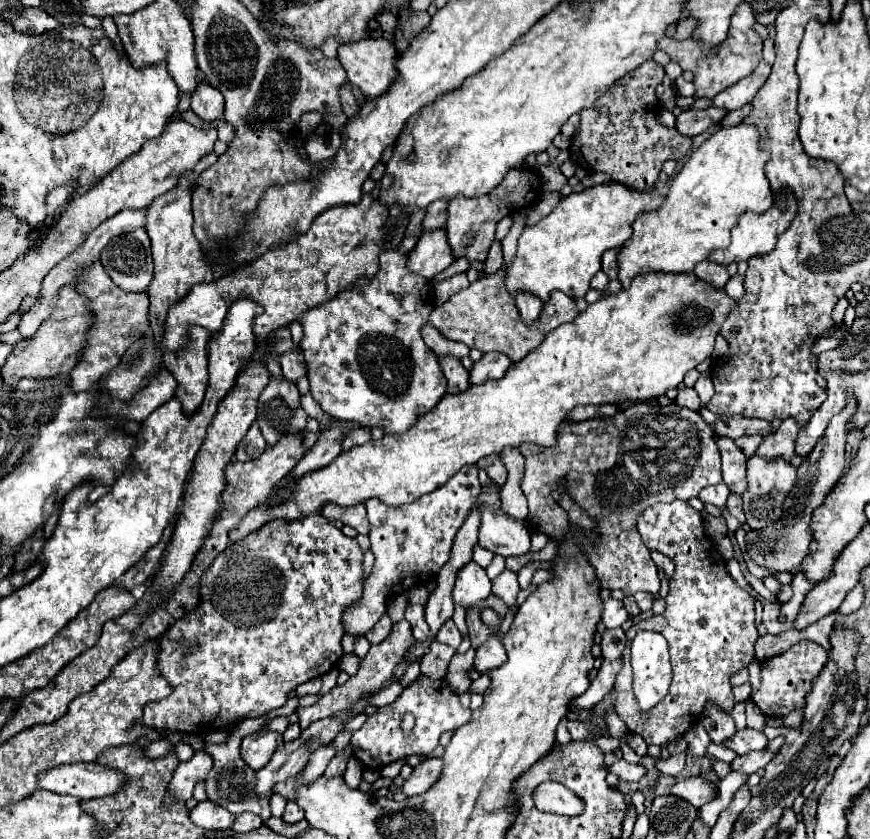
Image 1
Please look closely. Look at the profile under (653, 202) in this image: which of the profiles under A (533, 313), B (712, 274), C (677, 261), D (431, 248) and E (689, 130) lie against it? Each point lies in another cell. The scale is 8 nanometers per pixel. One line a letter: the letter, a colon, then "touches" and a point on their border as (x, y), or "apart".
A: touches (530, 293)
B: apart
C: touches (637, 216)
D: apart
E: apart

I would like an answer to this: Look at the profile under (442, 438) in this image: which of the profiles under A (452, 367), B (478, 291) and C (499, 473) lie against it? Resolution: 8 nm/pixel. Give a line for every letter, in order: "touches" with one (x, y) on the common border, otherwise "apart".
A: touches (460, 391)
B: touches (545, 338)
C: touches (490, 455)

